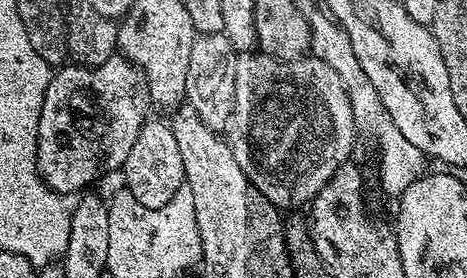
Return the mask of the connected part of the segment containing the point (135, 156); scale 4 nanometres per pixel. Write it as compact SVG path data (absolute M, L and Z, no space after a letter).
M144 120L137 135L137 143L129 151L121 170L122 184L133 193L134 198L144 207L165 207L177 189L185 184L185 163L181 163L181 150L177 147L170 124L166 120Z

